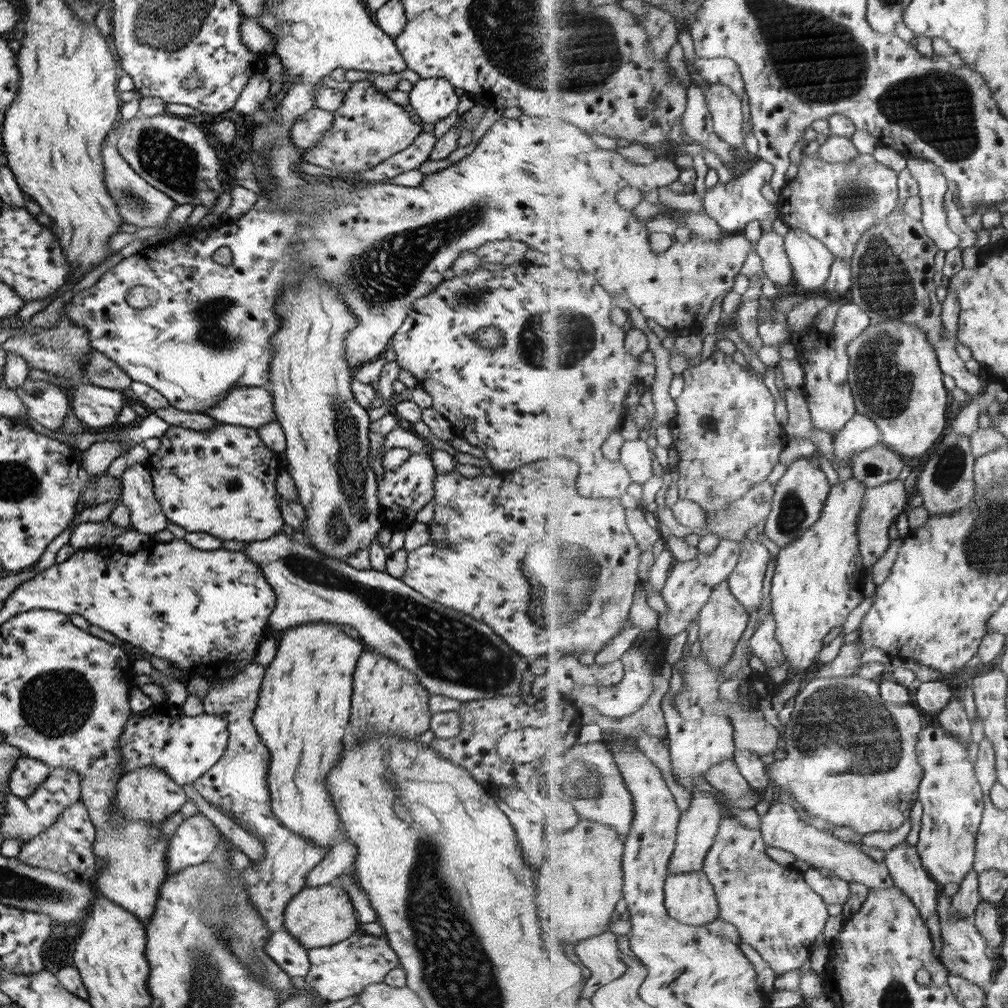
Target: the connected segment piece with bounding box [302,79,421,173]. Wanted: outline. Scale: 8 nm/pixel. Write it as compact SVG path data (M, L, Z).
M370 80L355 81L346 90L338 110L332 113L330 129L309 150L302 151L303 162L335 172L363 172L407 148L420 133L420 123L406 108L395 104L371 84Z

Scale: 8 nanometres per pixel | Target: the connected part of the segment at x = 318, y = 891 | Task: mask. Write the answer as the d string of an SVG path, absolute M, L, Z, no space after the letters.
M315 886L302 889L285 906L282 929L304 949L331 946L358 932L358 919L348 895L341 888Z

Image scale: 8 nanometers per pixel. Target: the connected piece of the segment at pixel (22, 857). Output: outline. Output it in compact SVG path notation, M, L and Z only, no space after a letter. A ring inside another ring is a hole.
M78 799L75 804L68 806L55 819L54 824L45 828L41 834L24 842L17 856L21 863L31 867L41 867L46 870L59 872L71 881L91 881L95 877L95 857L92 853L94 828L83 803Z

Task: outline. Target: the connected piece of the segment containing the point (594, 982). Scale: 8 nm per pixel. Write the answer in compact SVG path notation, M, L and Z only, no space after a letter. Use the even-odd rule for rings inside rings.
M606 932L577 944L577 954L589 968L587 974L591 976L587 990L583 990L583 998L591 998L602 986L621 978L627 972L628 966L621 960L617 937Z

